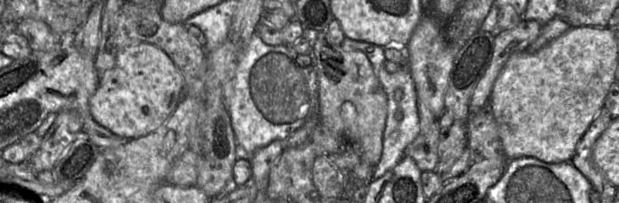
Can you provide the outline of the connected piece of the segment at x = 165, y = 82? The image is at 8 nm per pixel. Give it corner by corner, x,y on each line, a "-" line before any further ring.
140,42
119,50
113,68
104,72
89,100
93,119
117,136
129,140
159,128
184,96
181,71
158,46

